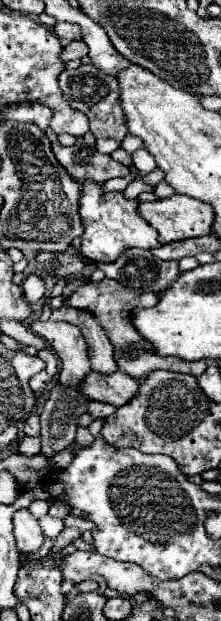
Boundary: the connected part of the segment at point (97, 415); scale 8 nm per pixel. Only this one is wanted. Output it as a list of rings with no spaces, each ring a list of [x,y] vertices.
[[[89,401],[89,413],[93,415],[93,419],[105,419],[115,411],[115,405],[111,403],[103,403],[103,401]]]

